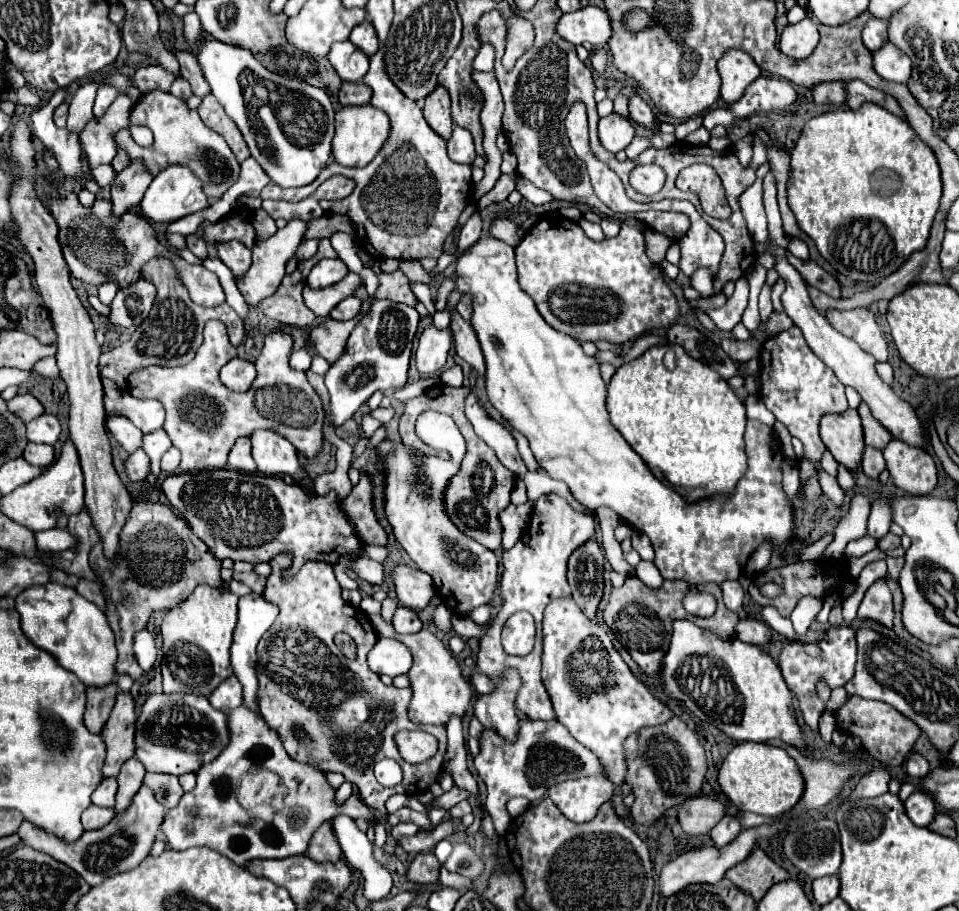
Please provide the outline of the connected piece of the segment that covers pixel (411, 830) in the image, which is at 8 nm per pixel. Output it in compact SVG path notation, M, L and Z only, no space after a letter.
M401 822L401 824L397 824L397 826L391 828L391 836L393 836L395 844L399 844L403 836L415 836L417 830L419 830L419 826L415 826L415 824L411 824L411 822L407 822L407 824Z

